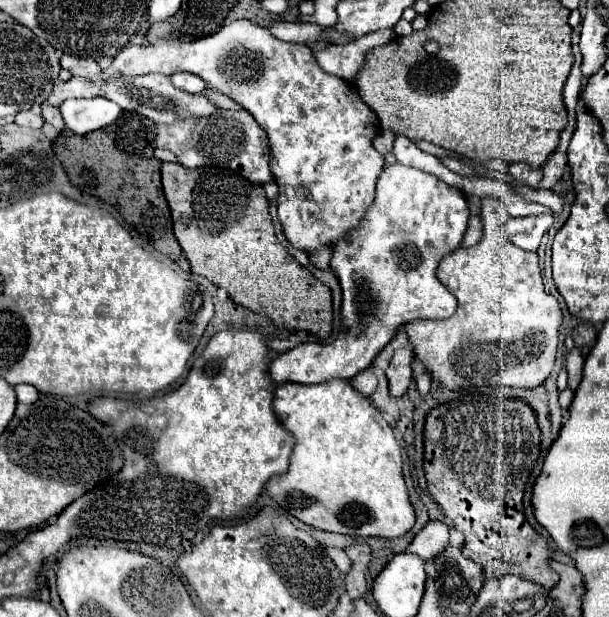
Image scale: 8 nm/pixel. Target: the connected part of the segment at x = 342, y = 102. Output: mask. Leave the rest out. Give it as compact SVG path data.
M246 19L234 21L222 27L218 33L198 41L160 39L152 45L128 45L104 71L104 79L116 79L118 75L136 77L146 73L174 75L178 71L200 75L208 89L232 97L246 111L250 111L256 123L268 133L272 153L270 169L280 187L278 219L286 241L300 251L312 253L346 239L346 233L360 223L366 207L374 201L376 179L384 167L384 157L372 145L381 129L380 122L376 113L360 99L358 91L354 101L350 83L322 71L308 45L280 41L266 27L258 27Z

